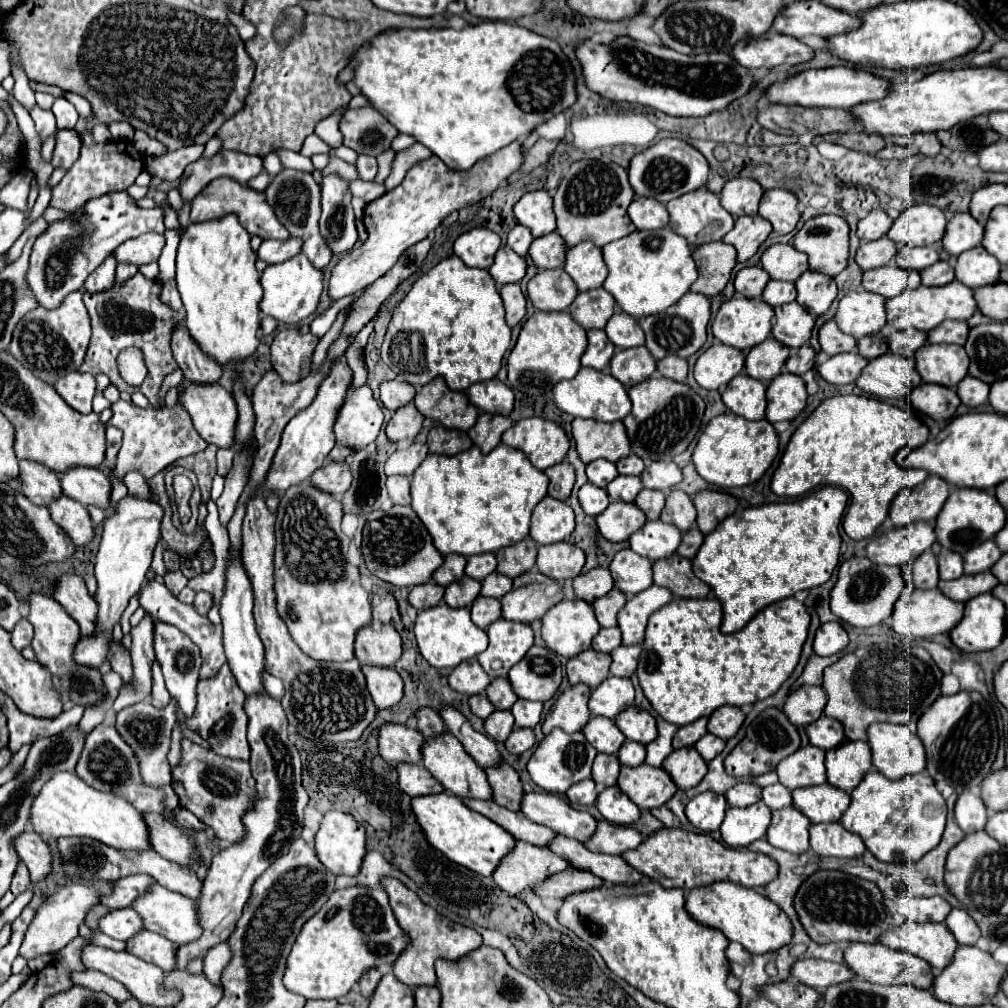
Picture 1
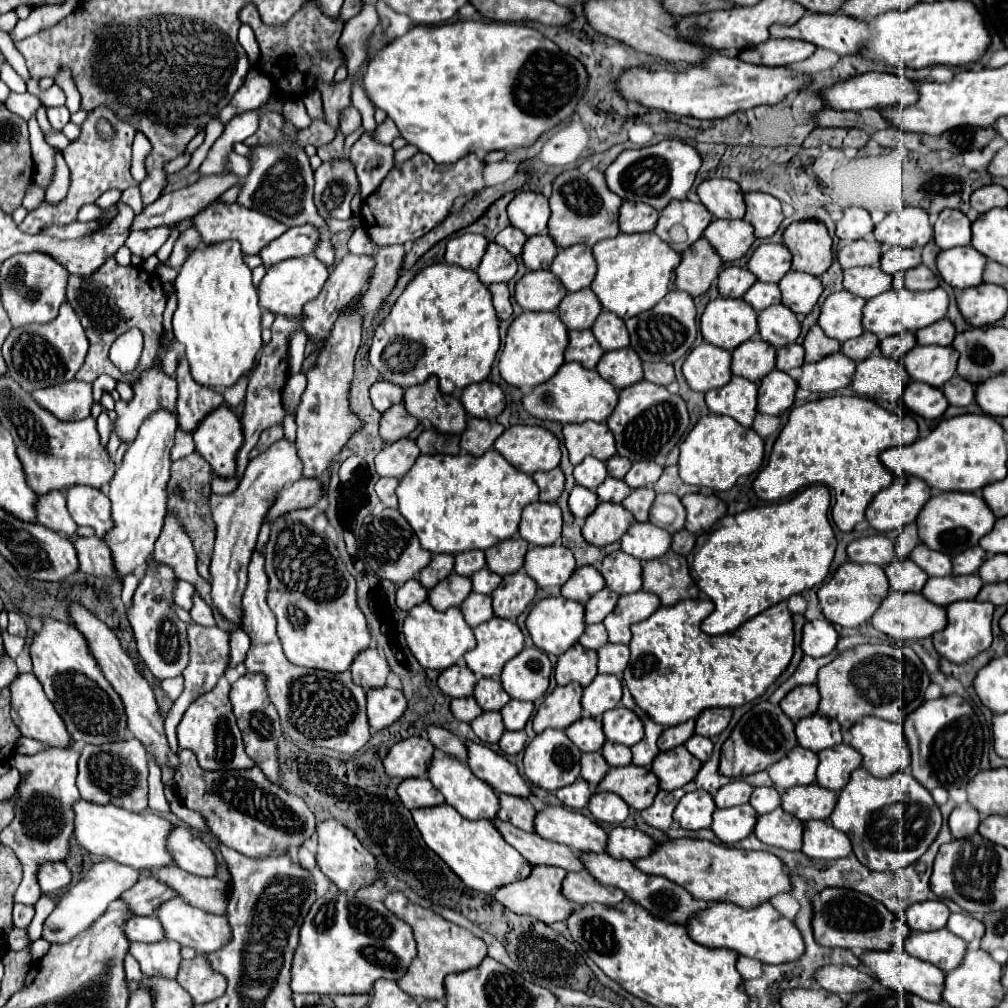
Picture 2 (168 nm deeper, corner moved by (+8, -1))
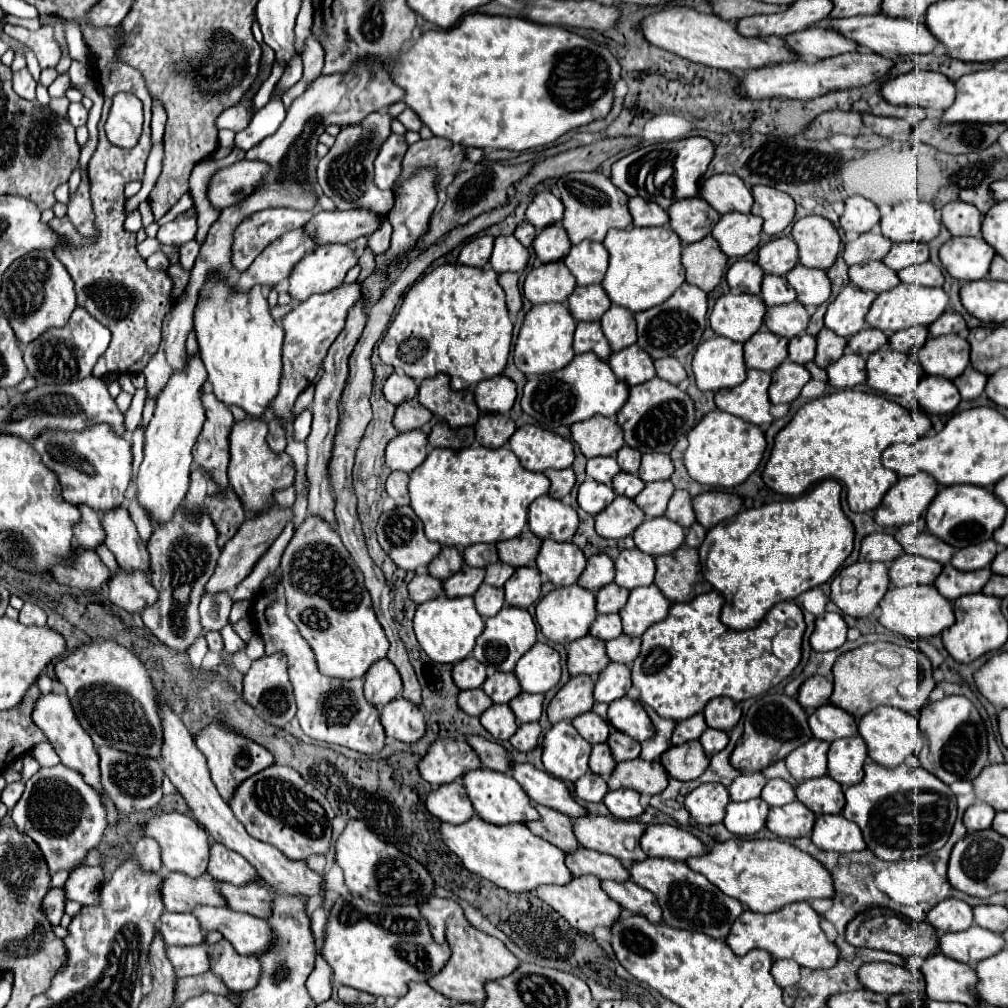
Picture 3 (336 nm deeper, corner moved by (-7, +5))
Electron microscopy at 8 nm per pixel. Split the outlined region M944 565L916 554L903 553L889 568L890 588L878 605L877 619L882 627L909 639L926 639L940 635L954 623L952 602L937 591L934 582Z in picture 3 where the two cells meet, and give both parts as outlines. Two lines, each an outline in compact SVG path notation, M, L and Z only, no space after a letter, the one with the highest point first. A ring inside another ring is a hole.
M903 553L889 568L890 586L932 585L942 573L944 565L916 554Z
M909 585L908 587L890 586L878 605L877 619L882 627L905 635L909 639L926 639L940 635L954 623L952 602L945 599L932 585Z

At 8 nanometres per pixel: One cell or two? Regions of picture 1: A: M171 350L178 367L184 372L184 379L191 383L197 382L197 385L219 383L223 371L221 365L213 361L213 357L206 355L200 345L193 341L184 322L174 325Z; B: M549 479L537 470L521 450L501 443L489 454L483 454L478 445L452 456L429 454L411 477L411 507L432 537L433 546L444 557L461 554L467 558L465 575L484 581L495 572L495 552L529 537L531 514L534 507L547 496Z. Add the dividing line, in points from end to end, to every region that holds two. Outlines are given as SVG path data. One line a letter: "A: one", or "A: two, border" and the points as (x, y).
A: one
B: two, border (494, 553), (482, 552), (470, 555), (467, 558)

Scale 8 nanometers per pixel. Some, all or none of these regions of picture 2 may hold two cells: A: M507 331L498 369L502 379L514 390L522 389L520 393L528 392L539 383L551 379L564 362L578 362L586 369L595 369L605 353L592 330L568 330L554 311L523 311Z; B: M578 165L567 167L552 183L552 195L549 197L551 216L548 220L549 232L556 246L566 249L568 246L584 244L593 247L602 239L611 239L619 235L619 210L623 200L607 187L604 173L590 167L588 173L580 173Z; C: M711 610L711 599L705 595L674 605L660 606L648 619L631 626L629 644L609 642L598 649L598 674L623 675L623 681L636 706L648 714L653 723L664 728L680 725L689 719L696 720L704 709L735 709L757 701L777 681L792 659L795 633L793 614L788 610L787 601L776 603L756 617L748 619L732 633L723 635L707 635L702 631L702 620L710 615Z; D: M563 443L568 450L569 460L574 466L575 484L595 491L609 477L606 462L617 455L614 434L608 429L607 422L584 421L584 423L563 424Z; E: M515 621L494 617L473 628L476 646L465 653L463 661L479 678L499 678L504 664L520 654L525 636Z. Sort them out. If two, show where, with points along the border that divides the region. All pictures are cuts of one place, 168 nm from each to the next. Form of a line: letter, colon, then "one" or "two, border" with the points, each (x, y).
A: two, border (569, 330), (567, 345), (563, 350), (565, 361)
B: one
C: two, border (629, 644), (628, 662), (622, 674)
D: two, border (605, 462), (588, 455), (575, 465)
E: one

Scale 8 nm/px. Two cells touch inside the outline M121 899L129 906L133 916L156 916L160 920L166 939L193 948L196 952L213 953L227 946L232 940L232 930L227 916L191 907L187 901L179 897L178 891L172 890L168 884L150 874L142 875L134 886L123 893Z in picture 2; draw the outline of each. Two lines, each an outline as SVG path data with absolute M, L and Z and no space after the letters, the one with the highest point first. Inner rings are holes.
M150 874L142 875L134 886L125 891L121 899L129 906L133 916L155 916L161 903L179 897L178 891L172 890Z
M181 897L161 903L157 908L155 916L160 920L166 939L176 941L181 946L193 948L199 953L213 953L221 947L227 946L232 940L232 930L229 927L228 918L225 915L207 913L202 909L191 907Z

